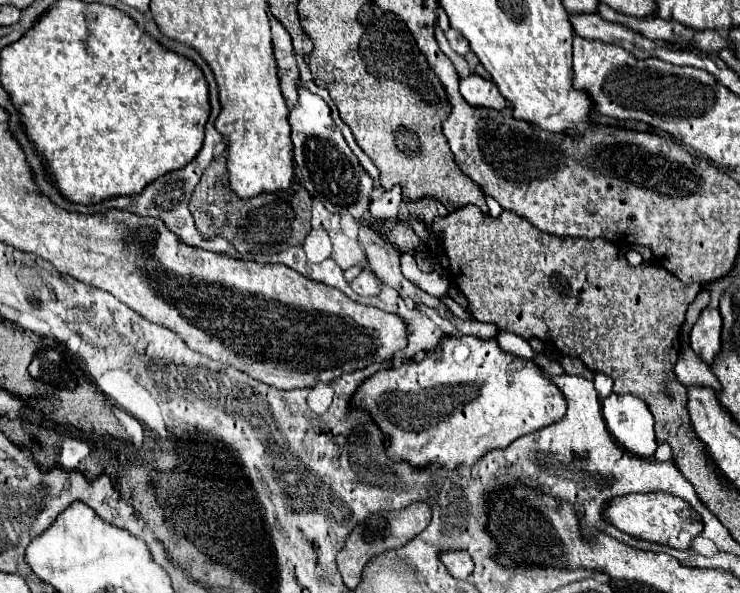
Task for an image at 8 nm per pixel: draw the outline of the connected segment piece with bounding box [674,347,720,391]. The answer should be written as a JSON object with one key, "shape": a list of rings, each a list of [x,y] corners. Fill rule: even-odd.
{"shape":[[[686,347],[676,363],[676,377],[680,379],[680,383],[688,385],[706,385],[712,387],[714,391],[720,391],[720,383],[716,381],[714,373],[710,371],[710,365],[704,363],[690,347]]]}

